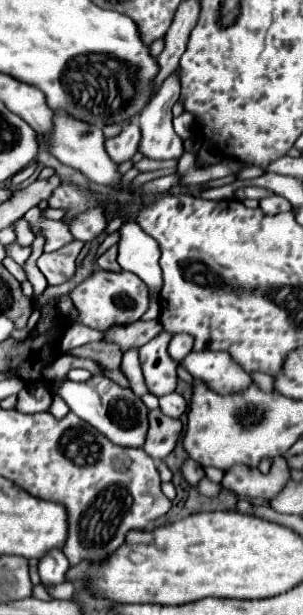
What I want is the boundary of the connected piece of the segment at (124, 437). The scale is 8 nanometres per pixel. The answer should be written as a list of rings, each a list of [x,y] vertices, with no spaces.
[[[105,375],[91,377],[83,383],[75,383],[65,379],[65,383],[59,383],[57,395],[69,405],[73,413],[77,413],[83,421],[91,423],[97,431],[101,431],[107,439],[111,439],[117,445],[123,447],[141,447],[145,443],[145,429],[149,429],[147,413],[149,409],[143,405],[143,401],[127,387],[117,385]]]

